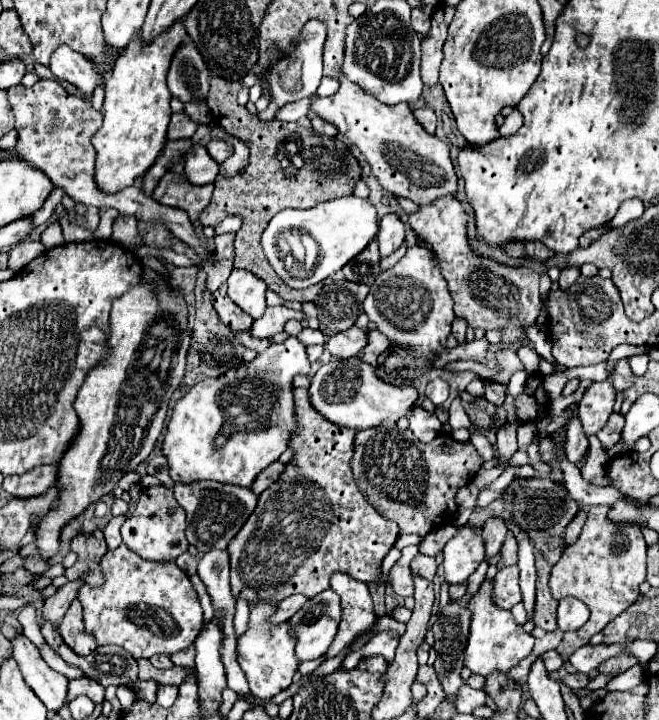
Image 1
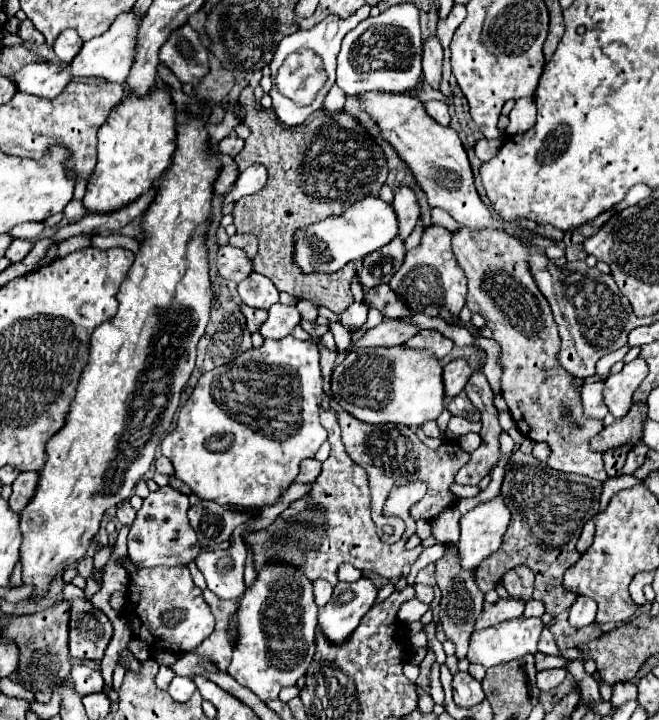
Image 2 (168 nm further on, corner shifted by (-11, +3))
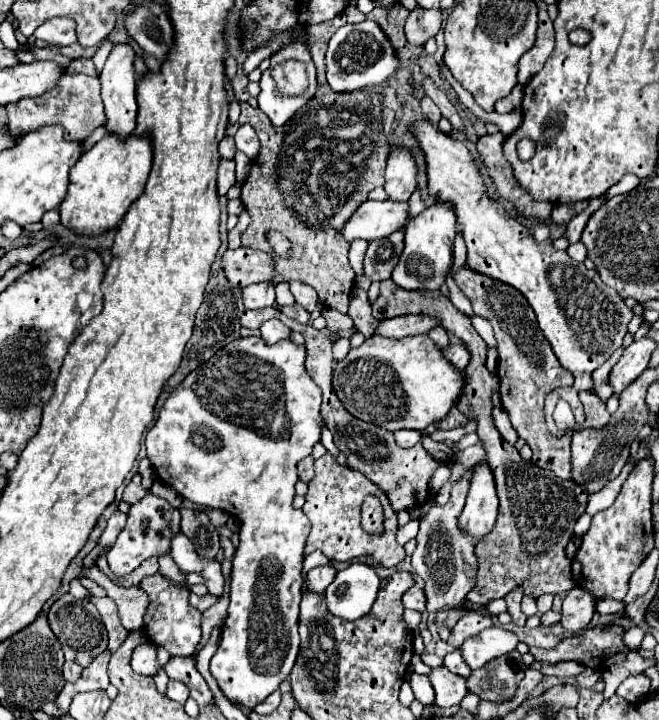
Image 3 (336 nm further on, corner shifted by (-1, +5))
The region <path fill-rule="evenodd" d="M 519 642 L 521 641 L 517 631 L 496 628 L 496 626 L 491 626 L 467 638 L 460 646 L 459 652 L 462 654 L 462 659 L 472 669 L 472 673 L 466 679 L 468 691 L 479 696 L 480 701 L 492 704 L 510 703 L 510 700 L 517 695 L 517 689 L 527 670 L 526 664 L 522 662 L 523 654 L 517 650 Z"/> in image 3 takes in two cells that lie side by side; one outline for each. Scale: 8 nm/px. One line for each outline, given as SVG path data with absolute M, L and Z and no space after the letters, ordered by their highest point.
M491 626L479 634L467 638L460 646L459 652L469 668L477 670L493 658L506 655L508 652L517 649L519 642L521 641L517 631Z
M515 649L499 655L482 668L472 670L466 684L469 692L480 697L480 701L492 704L510 703L525 676L526 664L522 653Z

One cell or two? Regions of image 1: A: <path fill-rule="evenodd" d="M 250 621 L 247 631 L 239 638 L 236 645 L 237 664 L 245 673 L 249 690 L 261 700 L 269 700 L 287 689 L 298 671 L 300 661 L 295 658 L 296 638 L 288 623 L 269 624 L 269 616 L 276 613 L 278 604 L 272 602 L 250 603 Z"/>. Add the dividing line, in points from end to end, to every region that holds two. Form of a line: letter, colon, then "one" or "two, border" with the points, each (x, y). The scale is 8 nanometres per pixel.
A: one

